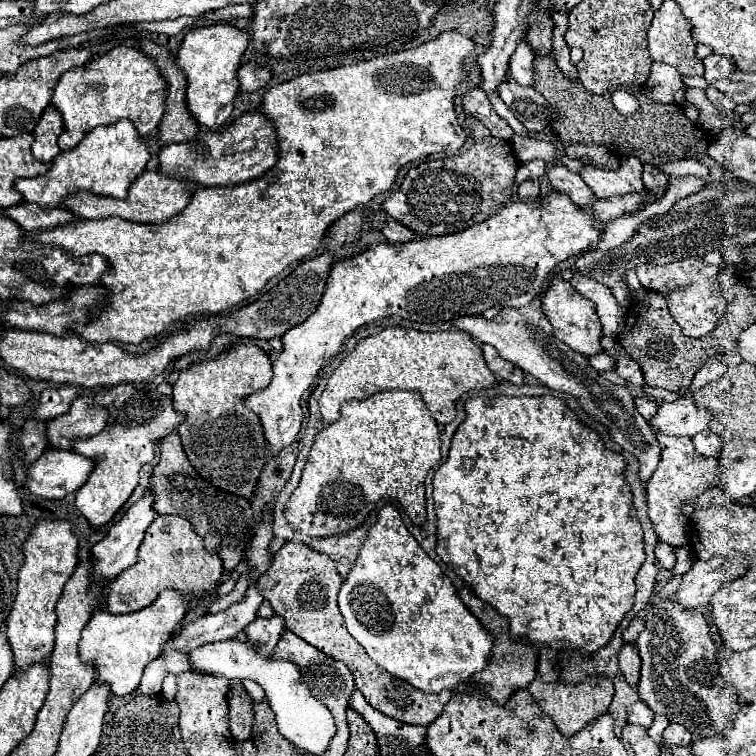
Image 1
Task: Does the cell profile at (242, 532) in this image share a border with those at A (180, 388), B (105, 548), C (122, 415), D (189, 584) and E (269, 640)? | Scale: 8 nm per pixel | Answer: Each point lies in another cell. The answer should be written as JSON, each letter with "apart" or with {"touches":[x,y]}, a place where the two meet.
{"A":{"touches":[202,476]},"B":{"touches":[152,502]},"C":{"touches":[165,436]},"D":{"touches":[197,535]},"E":"apart"}

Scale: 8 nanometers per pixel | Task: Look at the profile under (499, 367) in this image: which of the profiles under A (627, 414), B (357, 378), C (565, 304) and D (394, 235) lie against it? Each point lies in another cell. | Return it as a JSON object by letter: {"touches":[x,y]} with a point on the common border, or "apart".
{"A":{"touches":[503,358]},"B":{"touches":[487,365]},"C":"apart","D":"apart"}

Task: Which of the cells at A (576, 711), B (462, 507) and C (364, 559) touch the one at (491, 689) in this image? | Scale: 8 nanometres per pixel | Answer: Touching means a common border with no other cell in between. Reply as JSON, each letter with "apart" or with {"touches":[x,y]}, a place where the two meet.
{"A":{"touches":[531,681]},"B":{"touches":[500,615]},"C":{"touches":[485,630]}}

